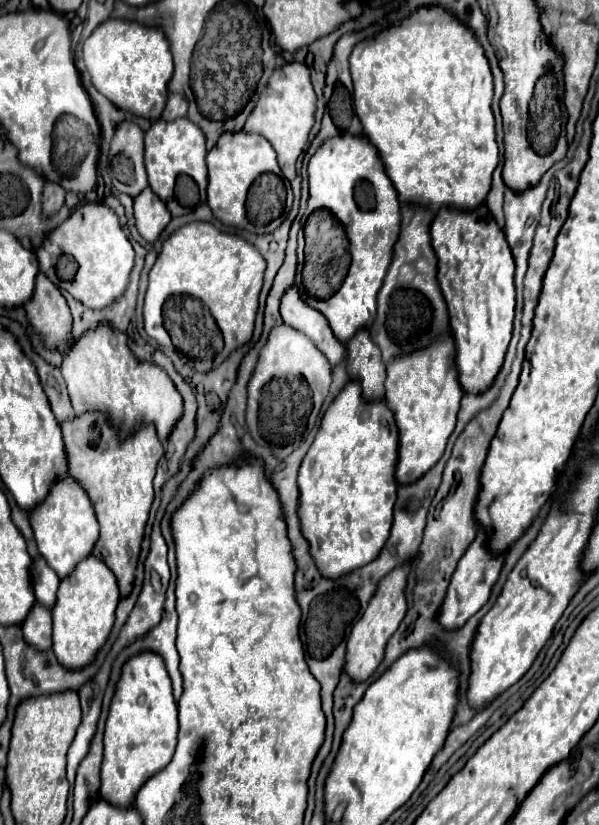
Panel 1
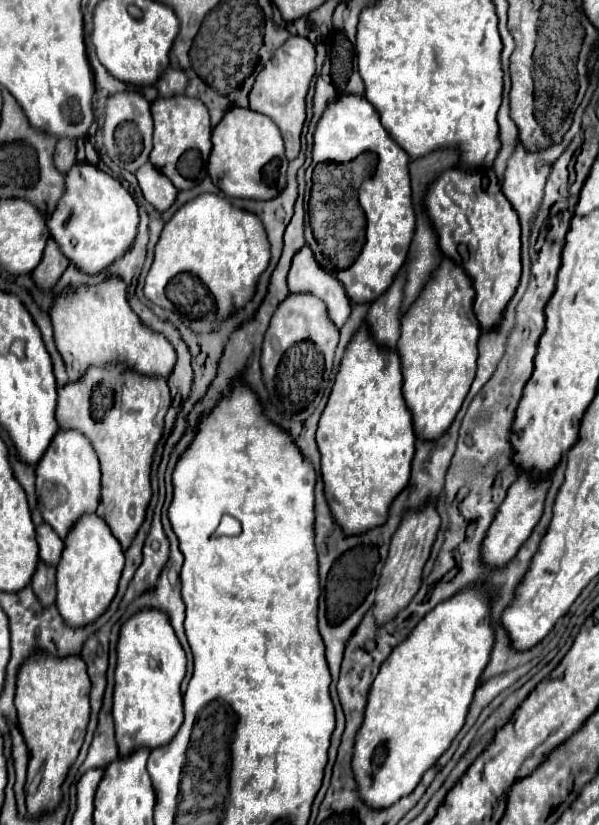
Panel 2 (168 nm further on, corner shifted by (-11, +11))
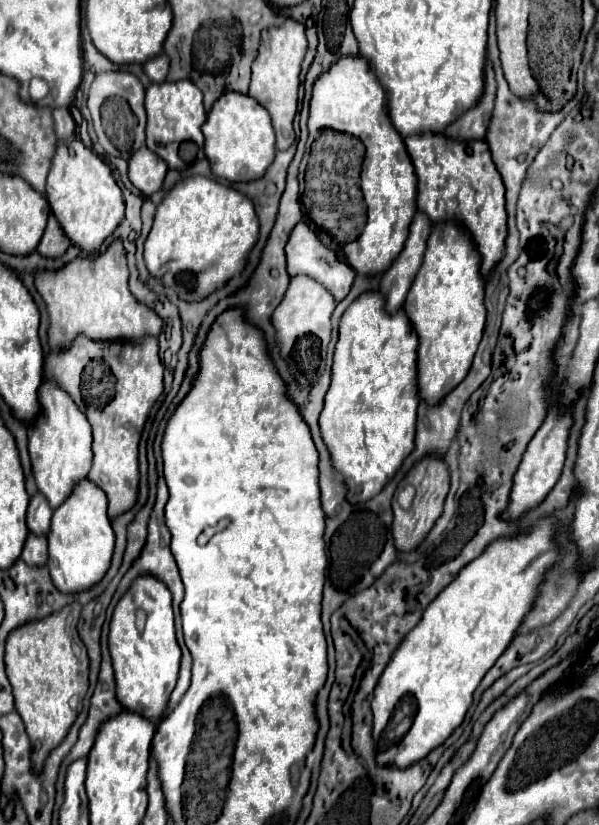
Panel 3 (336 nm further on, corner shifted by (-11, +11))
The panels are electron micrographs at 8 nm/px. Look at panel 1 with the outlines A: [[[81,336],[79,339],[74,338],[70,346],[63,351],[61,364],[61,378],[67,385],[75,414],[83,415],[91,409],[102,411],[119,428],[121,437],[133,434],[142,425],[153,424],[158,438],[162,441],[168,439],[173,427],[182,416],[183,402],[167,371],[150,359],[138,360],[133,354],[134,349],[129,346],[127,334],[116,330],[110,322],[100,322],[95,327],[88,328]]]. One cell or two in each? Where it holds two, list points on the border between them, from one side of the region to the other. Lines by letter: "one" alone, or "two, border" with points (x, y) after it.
A: one

